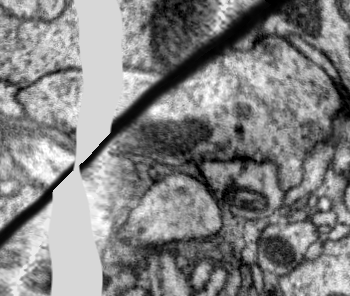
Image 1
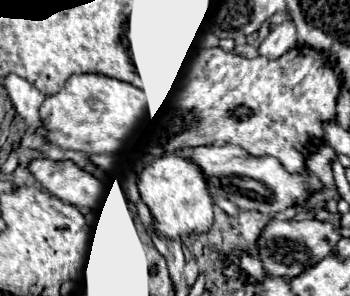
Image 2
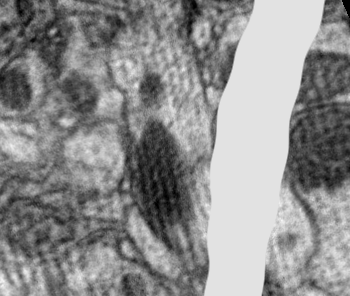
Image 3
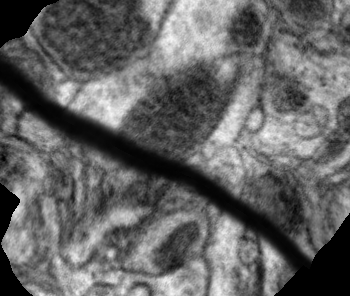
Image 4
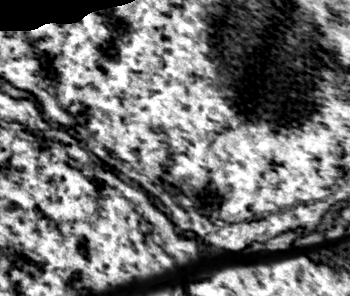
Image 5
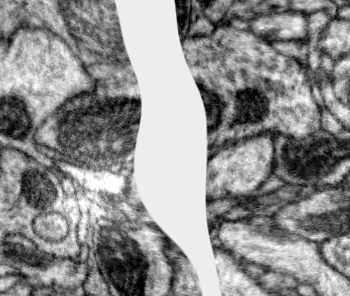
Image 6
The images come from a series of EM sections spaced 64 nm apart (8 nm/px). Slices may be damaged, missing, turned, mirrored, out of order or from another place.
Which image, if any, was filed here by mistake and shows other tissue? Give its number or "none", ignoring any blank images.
5

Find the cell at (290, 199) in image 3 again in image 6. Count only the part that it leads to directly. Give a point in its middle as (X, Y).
(10, 89)

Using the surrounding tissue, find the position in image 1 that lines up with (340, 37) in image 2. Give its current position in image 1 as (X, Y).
(302, 26)

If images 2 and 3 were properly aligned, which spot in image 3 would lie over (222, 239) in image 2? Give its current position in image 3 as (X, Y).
(40, 141)

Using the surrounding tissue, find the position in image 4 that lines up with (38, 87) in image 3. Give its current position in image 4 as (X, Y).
(168, 226)

